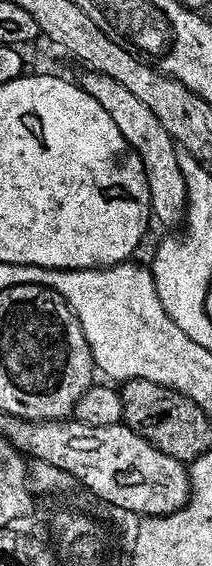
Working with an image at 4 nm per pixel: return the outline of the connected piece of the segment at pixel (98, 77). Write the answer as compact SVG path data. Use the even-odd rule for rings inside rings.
M91 70L81 71L78 83L110 118L114 118L114 126L122 130L122 138L138 154L138 158L144 167L144 173L148 179L148 189L150 190L150 202L152 203L152 216L160 224L165 224L166 229L172 230L175 224L178 226L185 223L185 212L187 210L187 188L182 171L179 169L178 145L173 140L171 134L164 129L162 122L150 111L150 106L146 106L139 98L134 98L122 82L114 82L114 78L106 78L106 74Z

